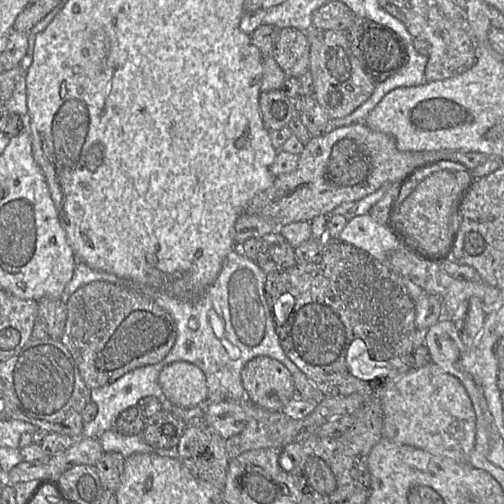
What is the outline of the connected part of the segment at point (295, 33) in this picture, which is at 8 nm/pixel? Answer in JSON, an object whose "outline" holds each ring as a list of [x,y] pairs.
{"outline":[[[296,28],[279,31],[273,58],[286,76],[299,78],[310,68],[310,45],[305,32]]]}

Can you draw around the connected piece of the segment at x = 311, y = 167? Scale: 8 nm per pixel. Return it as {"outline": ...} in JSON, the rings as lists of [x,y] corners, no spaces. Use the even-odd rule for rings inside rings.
{"outline":[[[364,123],[334,128],[325,135],[312,137],[299,154],[297,168],[277,176],[270,188],[251,199],[244,214],[258,215],[277,226],[310,222],[320,215],[330,215],[344,203],[366,197],[385,184],[396,184],[417,168],[443,158],[462,161],[474,169],[489,157],[479,152],[445,149],[403,152],[397,149],[393,137],[373,131]]]}

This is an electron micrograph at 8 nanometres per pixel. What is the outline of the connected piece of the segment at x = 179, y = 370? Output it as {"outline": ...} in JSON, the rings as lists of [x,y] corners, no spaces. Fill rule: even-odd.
{"outline":[[[178,361],[165,366],[159,384],[167,399],[181,408],[207,404],[208,387],[204,372],[197,366]]]}

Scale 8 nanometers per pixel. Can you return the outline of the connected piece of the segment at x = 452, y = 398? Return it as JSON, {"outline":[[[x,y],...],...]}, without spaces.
{"outline":[[[429,363],[425,367],[411,369],[390,384],[382,384],[380,390],[374,392],[380,392],[384,438],[449,458],[460,464],[469,464],[476,440],[476,414],[467,390],[458,378],[445,372],[438,365]]]}

